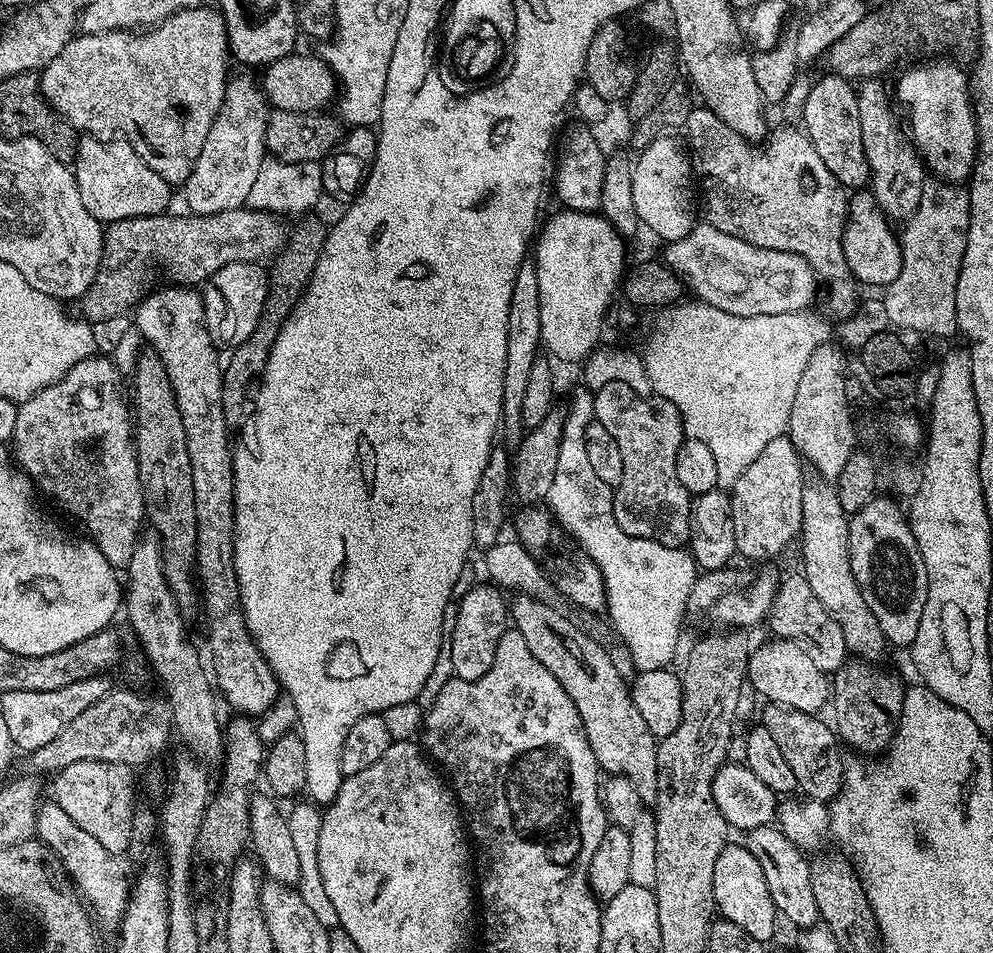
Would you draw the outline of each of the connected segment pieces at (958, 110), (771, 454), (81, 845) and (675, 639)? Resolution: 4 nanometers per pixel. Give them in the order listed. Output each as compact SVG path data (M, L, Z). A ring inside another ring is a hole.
M928 58L916 62L900 76L894 88L899 107L908 111L906 128L921 160L944 182L964 182L976 165L976 111L972 109L970 76L952 58Z
M787 435L779 436L762 449L762 454L742 470L742 478L730 485L732 501L732 518L734 522L734 538L736 551L748 560L772 560L791 540L795 541L800 535L802 526L802 490L806 472L802 467L802 458L796 447L788 440Z
M55 800L41 801L36 810L36 836L59 858L77 891L93 912L97 923L115 929L123 919L130 895L130 876L126 874L121 860L115 853L106 850L95 837L92 837Z
M588 390L576 392L572 401L566 407L564 429L562 430L561 450L558 455L558 468L555 471L554 484L546 499L547 507L556 517L561 529L569 537L576 536L579 547L587 553L598 566L606 586L608 607L606 616L612 619L618 635L624 639L632 660L637 664L640 672L668 668L672 655L680 644L680 619L686 616L688 595L698 575L695 558L687 547L671 548L662 546L646 538L634 538L618 526L618 518L614 518L612 505L613 485L602 482L598 473L590 466L590 457L586 454L586 426L593 423L592 411L593 393Z

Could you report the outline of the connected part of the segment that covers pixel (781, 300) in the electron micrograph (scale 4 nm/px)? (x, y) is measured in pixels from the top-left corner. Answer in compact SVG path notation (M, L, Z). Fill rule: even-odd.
M697 223L686 234L686 238L678 238L667 245L662 255L663 263L667 264L685 285L693 292L697 301L718 306L718 310L726 310L726 314L738 314L742 318L754 318L754 314L790 314L803 312L816 300L816 271L802 258L786 250L770 250L759 248L750 242L742 242L742 238L734 238L734 234L722 234L712 224Z

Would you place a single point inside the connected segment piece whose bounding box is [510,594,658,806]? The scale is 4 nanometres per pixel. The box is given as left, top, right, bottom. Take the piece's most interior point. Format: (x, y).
(623, 746)

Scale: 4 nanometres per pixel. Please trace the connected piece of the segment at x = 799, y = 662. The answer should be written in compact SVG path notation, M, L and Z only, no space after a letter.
M768 638L761 648L753 647L748 658L747 683L760 696L765 696L765 701L773 704L784 704L787 708L802 710L803 712L819 713L820 707L827 705L830 700L829 677L814 662L812 652L805 645L796 643L795 640L781 640Z

